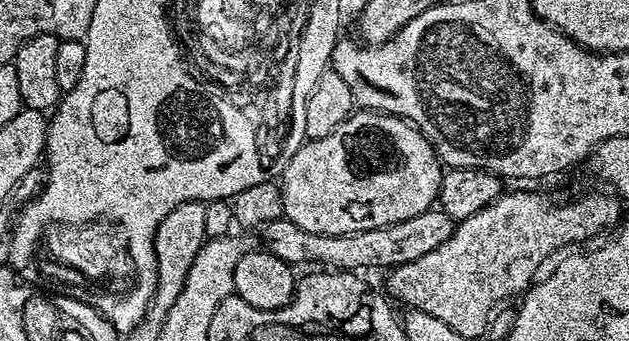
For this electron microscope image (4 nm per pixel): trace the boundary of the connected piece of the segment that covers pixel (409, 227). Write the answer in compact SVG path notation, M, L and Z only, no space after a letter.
M430 209L415 217L407 217L407 221L346 235L307 233L307 229L299 229L299 225L282 217L260 228L259 235L265 238L264 246L272 255L290 265L317 263L313 265L324 265L329 269L357 273L362 270L360 267L391 269L400 263L415 261L431 253L431 249L439 249L439 245L443 245L443 241L451 237L454 226L454 219L446 211Z

